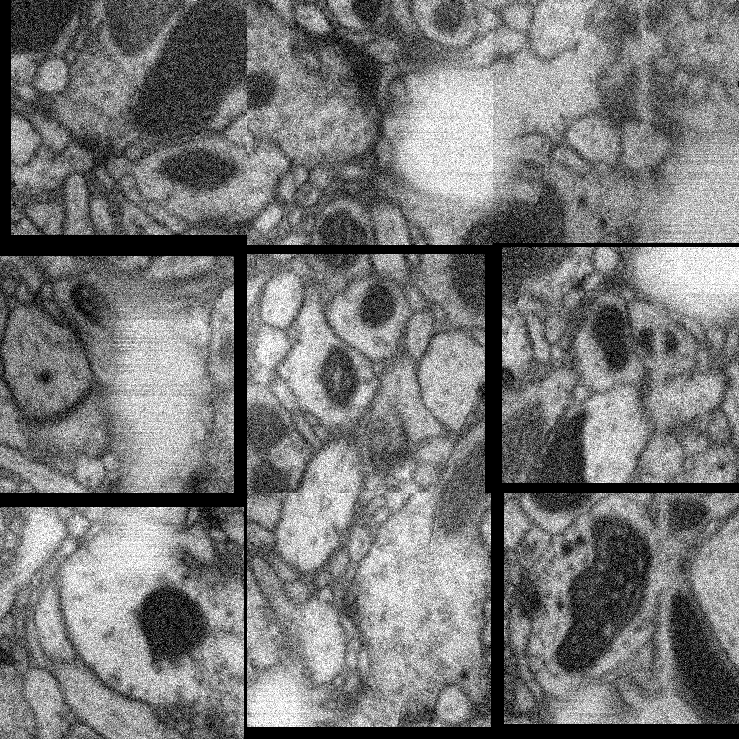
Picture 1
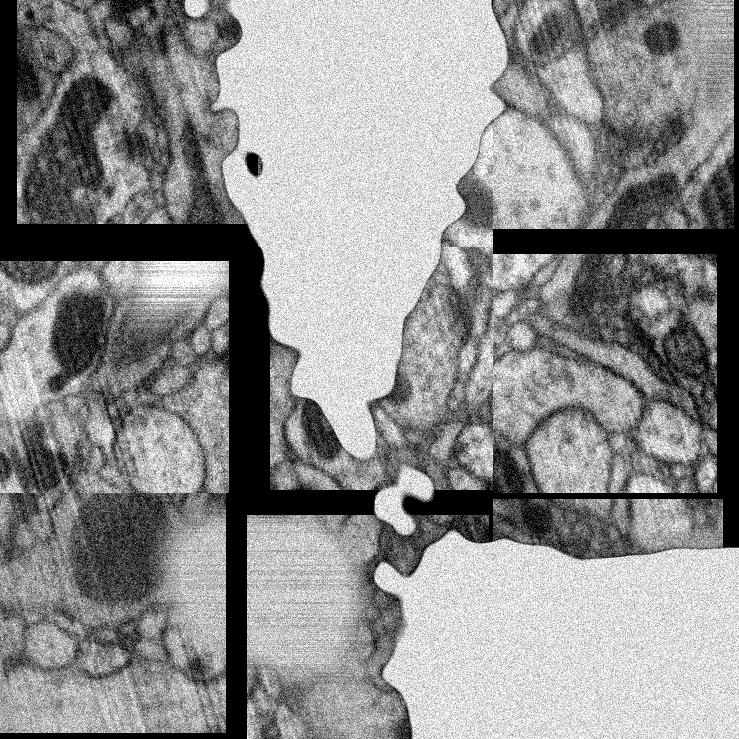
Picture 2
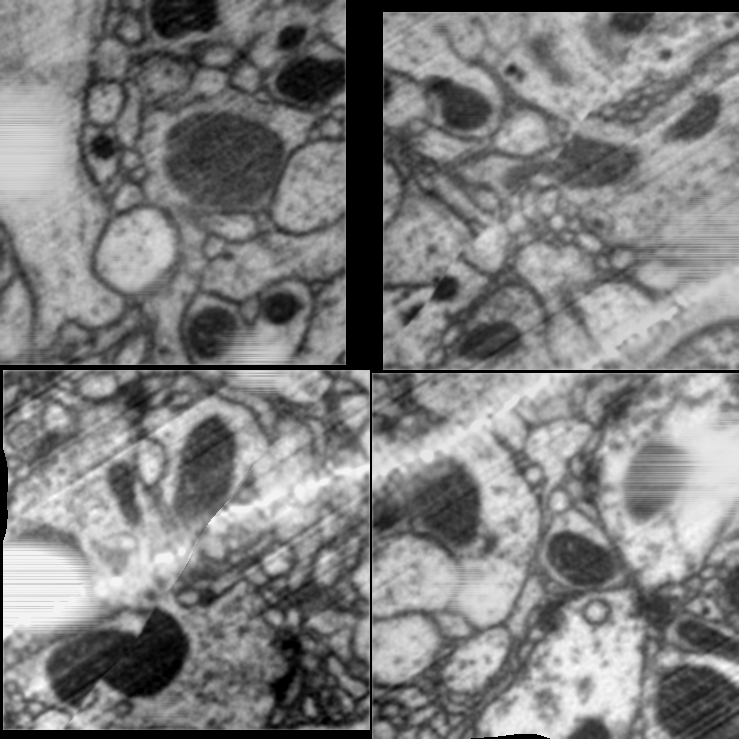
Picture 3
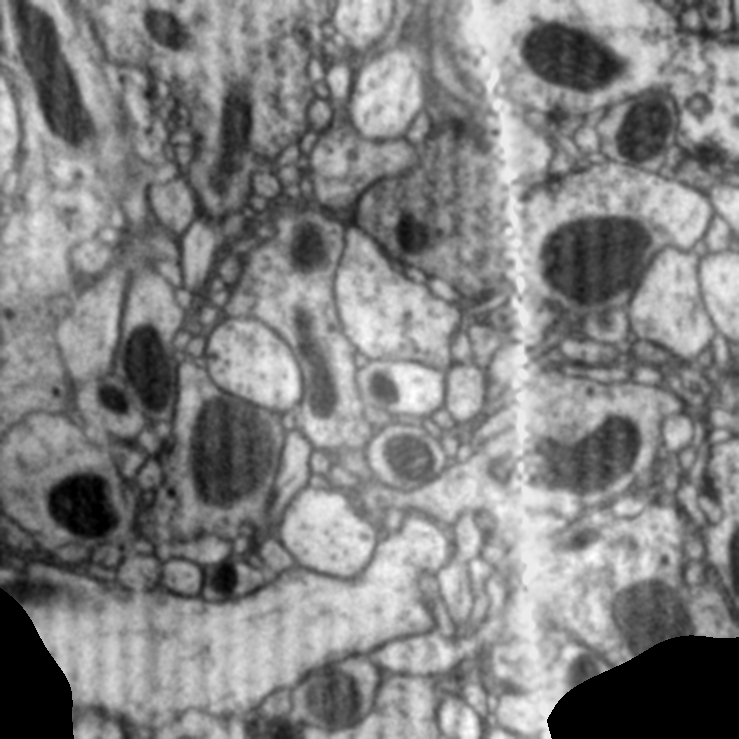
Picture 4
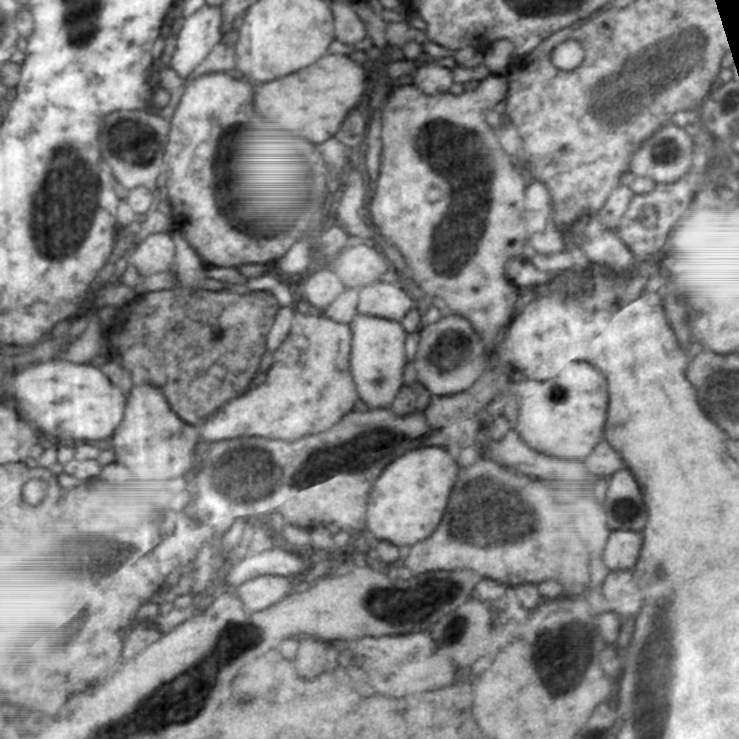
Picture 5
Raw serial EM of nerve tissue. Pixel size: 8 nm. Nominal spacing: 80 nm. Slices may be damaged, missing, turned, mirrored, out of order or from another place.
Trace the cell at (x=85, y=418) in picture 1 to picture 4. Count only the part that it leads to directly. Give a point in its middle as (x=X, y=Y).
(x=585, y=239)

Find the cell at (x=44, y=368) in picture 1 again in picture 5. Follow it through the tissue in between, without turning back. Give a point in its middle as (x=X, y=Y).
(x=310, y=102)

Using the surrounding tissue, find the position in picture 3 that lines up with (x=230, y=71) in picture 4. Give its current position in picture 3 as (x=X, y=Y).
(x=666, y=162)

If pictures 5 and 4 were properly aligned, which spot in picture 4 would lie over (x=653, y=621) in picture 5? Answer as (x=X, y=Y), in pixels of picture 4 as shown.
(x=109, y=601)

